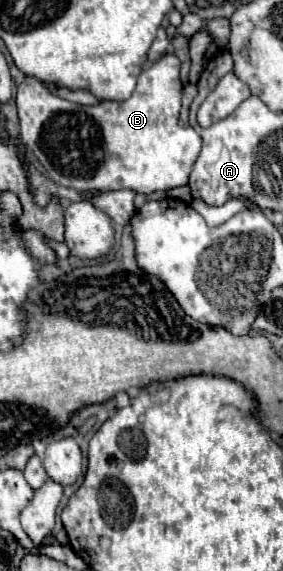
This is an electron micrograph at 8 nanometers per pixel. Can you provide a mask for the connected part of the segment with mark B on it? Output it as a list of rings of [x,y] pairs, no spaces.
[[[165,54],[163,58],[159,58],[157,62],[153,62],[153,66],[147,66],[141,70],[139,78],[137,78],[137,86],[131,94],[129,100],[125,102],[109,102],[109,100],[101,100],[99,104],[95,106],[81,106],[81,104],[73,104],[69,100],[61,100],[57,96],[53,96],[37,78],[31,78],[27,76],[21,84],[19,84],[19,90],[17,90],[17,112],[19,112],[19,126],[21,126],[21,140],[25,142],[27,150],[31,150],[33,158],[37,160],[39,168],[47,174],[49,180],[53,180],[55,184],[59,186],[67,186],[67,188],[77,188],[77,190],[97,190],[97,192],[105,192],[105,190],[121,190],[121,188],[127,188],[127,190],[133,190],[133,192],[141,192],[141,194],[151,194],[151,192],[157,192],[157,190],[173,190],[173,188],[181,188],[181,186],[187,186],[187,180],[189,180],[189,174],[191,174],[191,168],[201,152],[201,136],[191,128],[181,128],[177,124],[179,120],[179,108],[181,108],[181,94],[183,94],[183,84],[181,84],[181,78],[179,78],[179,66],[181,62],[173,56],[173,54]]]

